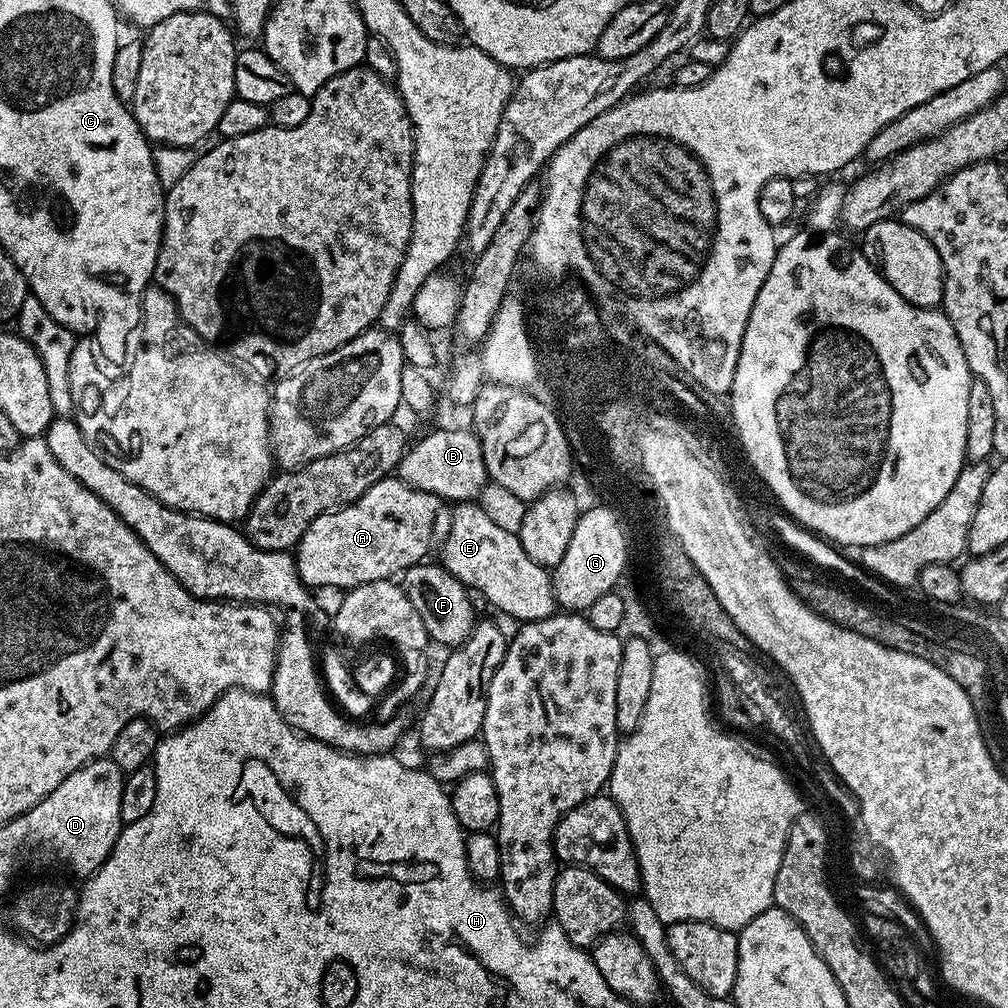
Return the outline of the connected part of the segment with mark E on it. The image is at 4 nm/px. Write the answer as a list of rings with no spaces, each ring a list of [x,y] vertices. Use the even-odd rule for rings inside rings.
[[[460,502],[453,508],[456,509],[448,520],[448,533],[438,556],[444,569],[473,593],[481,592],[498,611],[513,616],[516,622],[541,620],[553,615],[558,605],[549,569],[530,562],[530,554],[522,550],[519,535],[502,530],[483,512],[479,503]]]

